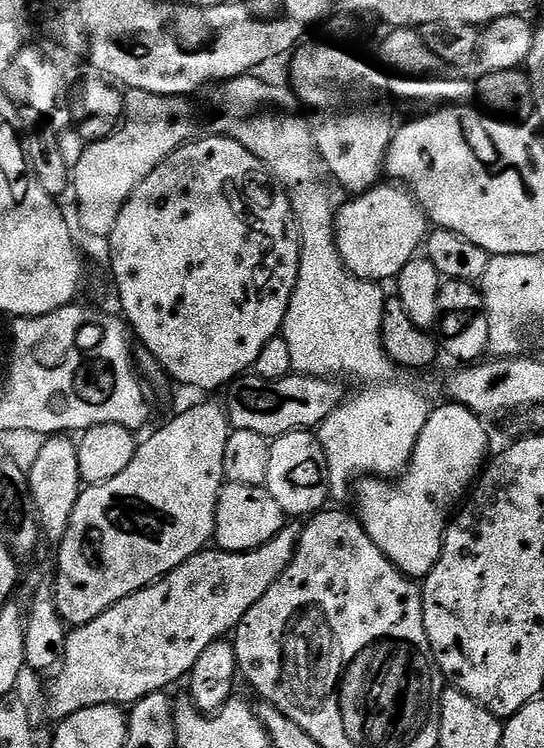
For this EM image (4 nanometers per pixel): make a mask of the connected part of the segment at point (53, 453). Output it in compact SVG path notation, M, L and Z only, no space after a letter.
M61 434L47 439L38 458L27 469L28 493L36 507L36 518L45 541L59 542L66 534L70 516L82 491L82 481L78 470L78 450L67 435Z

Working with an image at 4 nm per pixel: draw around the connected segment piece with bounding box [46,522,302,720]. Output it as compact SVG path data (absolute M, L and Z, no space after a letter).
M288 522L275 538L252 552L199 552L168 576L122 598L114 606L98 614L98 618L73 627L68 633L63 666L46 688L46 702L48 698L51 714L56 720L63 720L87 707L103 704L131 706L150 694L171 689L175 680L183 681L192 671L194 662L202 658L207 648L215 640L225 639L235 630L250 606L258 603L262 594L266 594L266 590L270 590L270 586L278 582L280 575L296 557L301 531L299 523Z

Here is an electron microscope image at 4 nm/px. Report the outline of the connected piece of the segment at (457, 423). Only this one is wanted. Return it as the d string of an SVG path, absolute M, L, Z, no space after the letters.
M444 404L431 411L412 452L411 462L399 482L381 477L363 477L356 486L359 508L356 512L368 537L382 550L384 557L412 580L423 580L437 564L451 518L457 506L465 499L464 494L467 490L469 493L475 480L481 475L490 454L483 419L461 404Z

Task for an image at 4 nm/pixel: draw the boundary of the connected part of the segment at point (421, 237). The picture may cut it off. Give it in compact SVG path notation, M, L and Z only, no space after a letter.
M384 182L369 192L355 195L349 204L339 205L336 214L336 245L345 268L360 280L373 282L395 281L400 272L410 261L417 259L428 239L430 221L419 202L412 193L403 186L392 182Z

